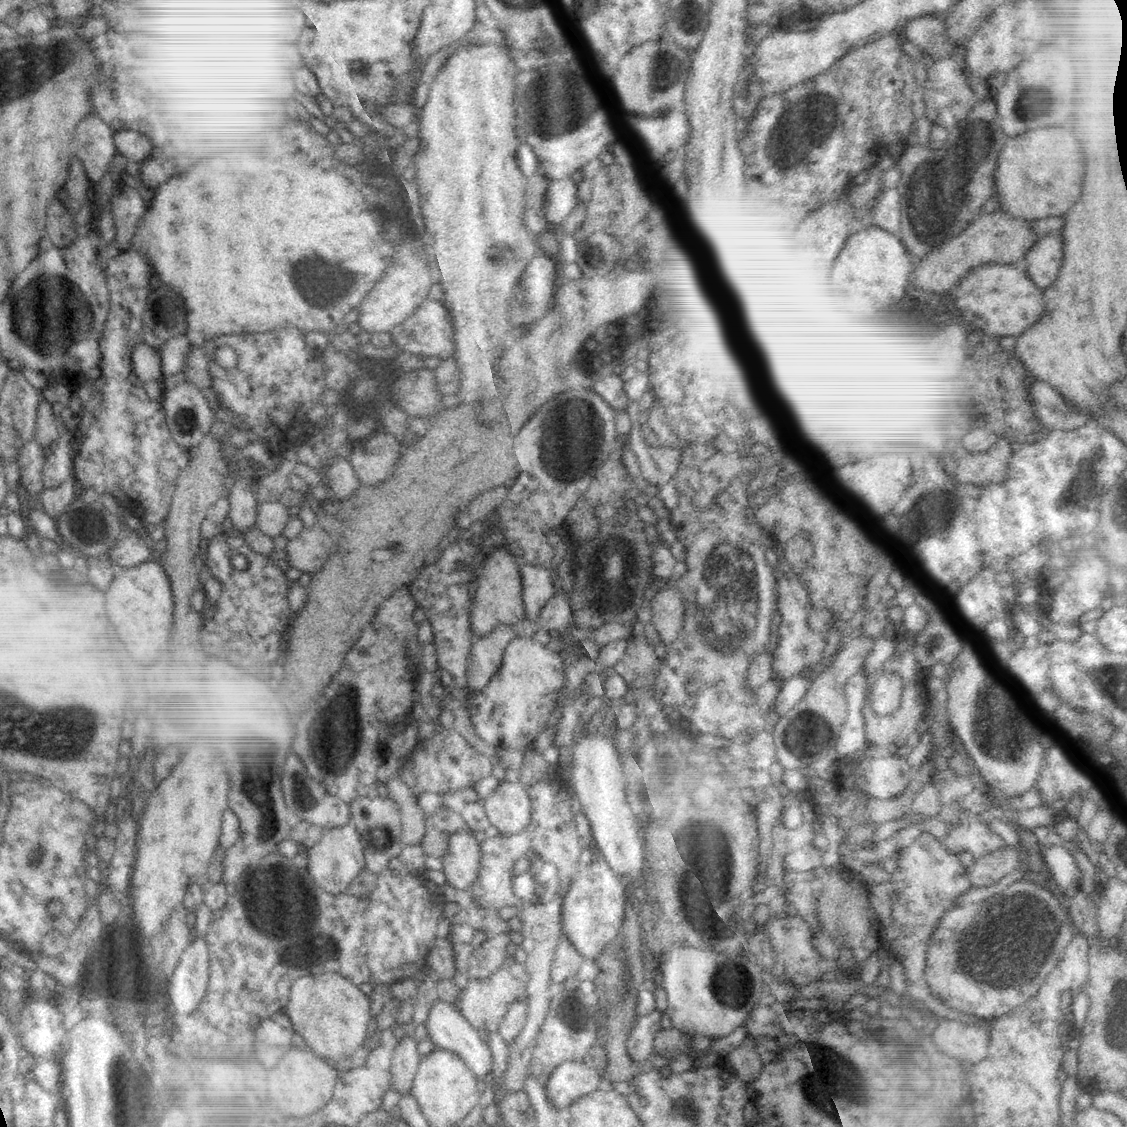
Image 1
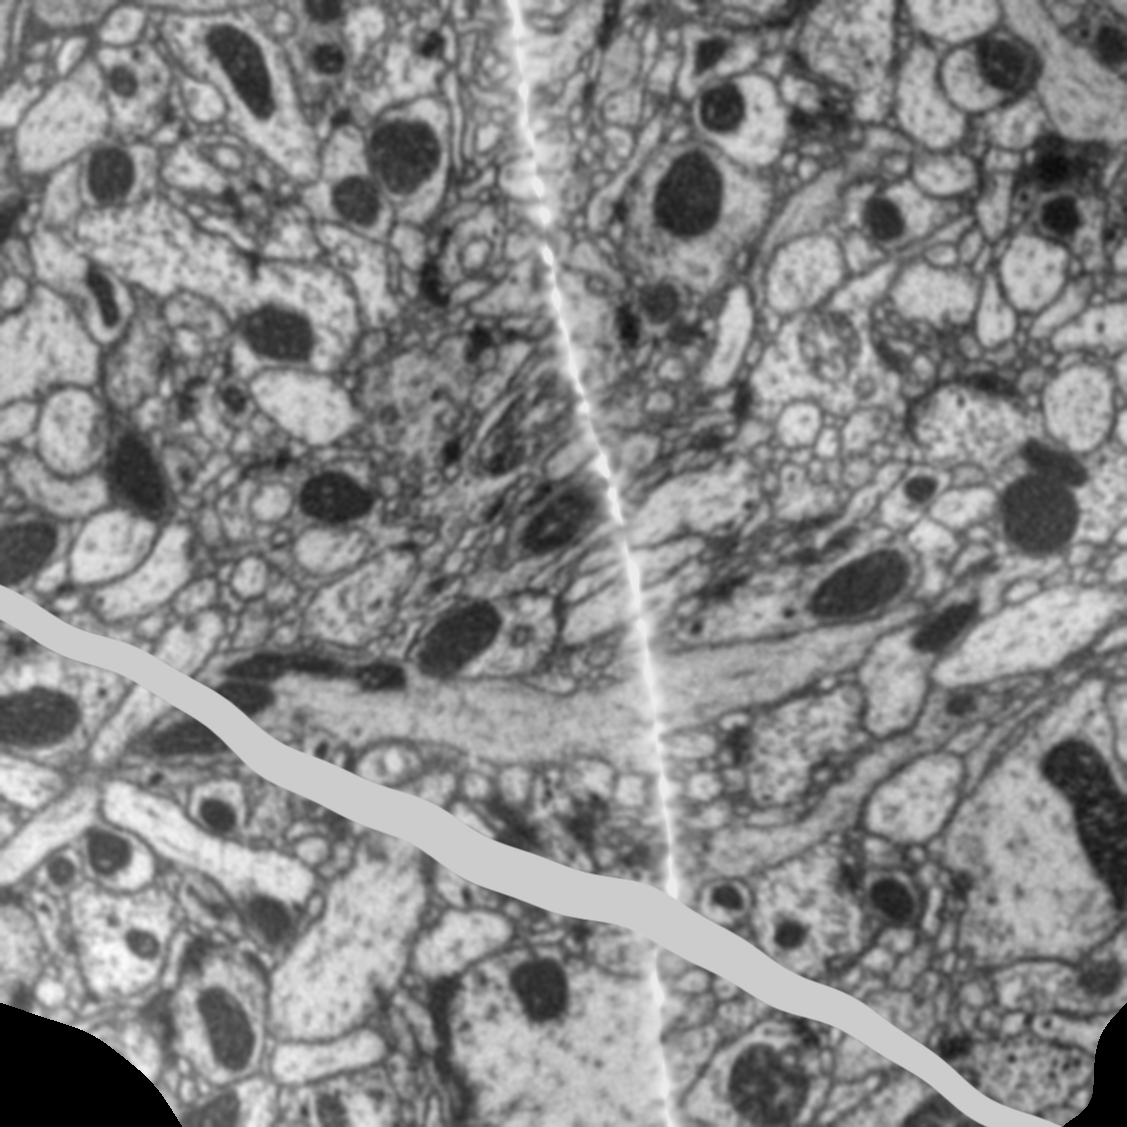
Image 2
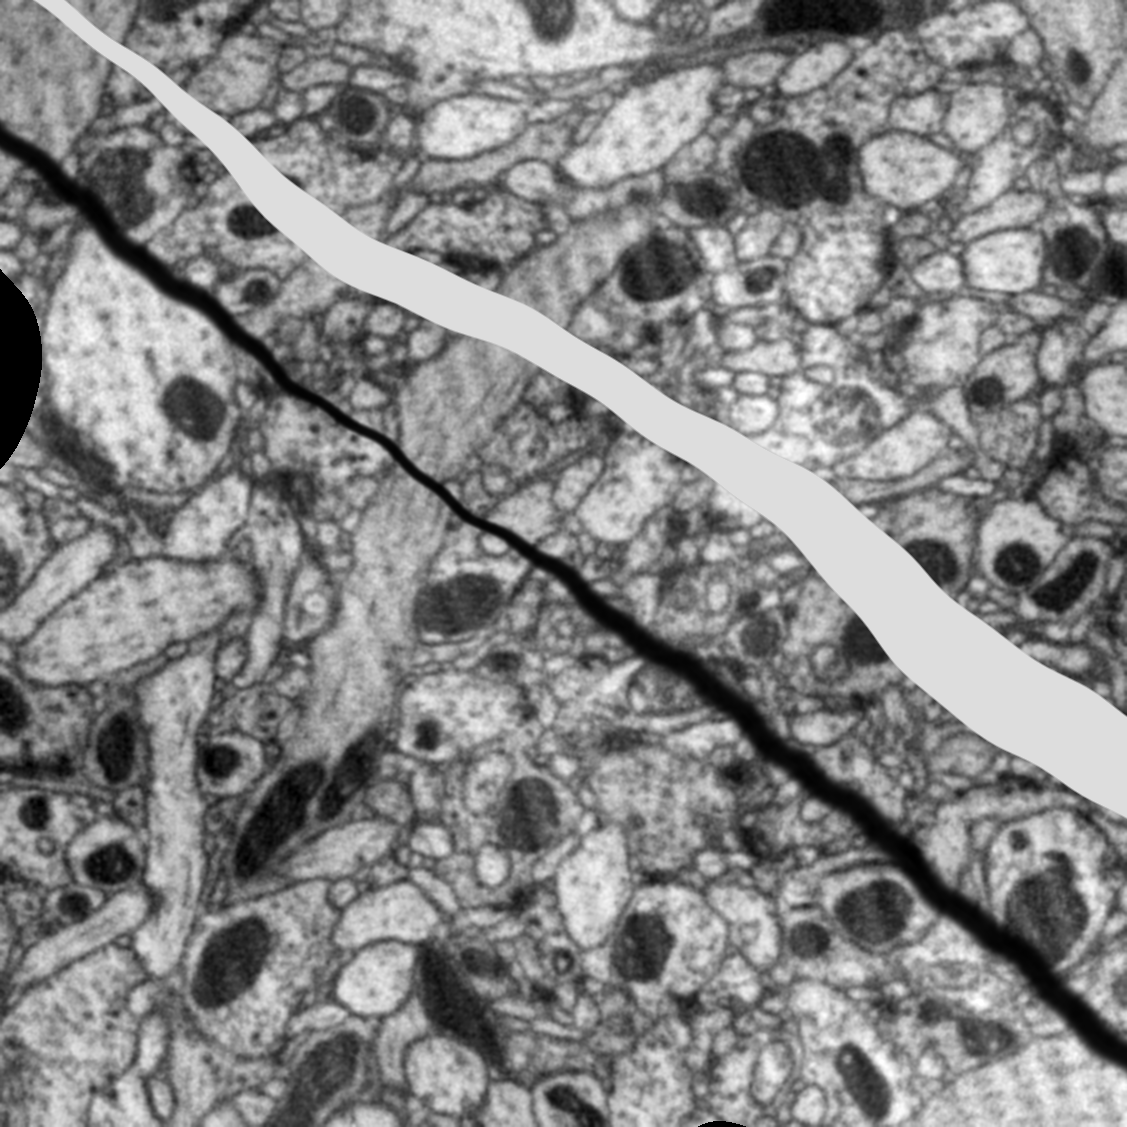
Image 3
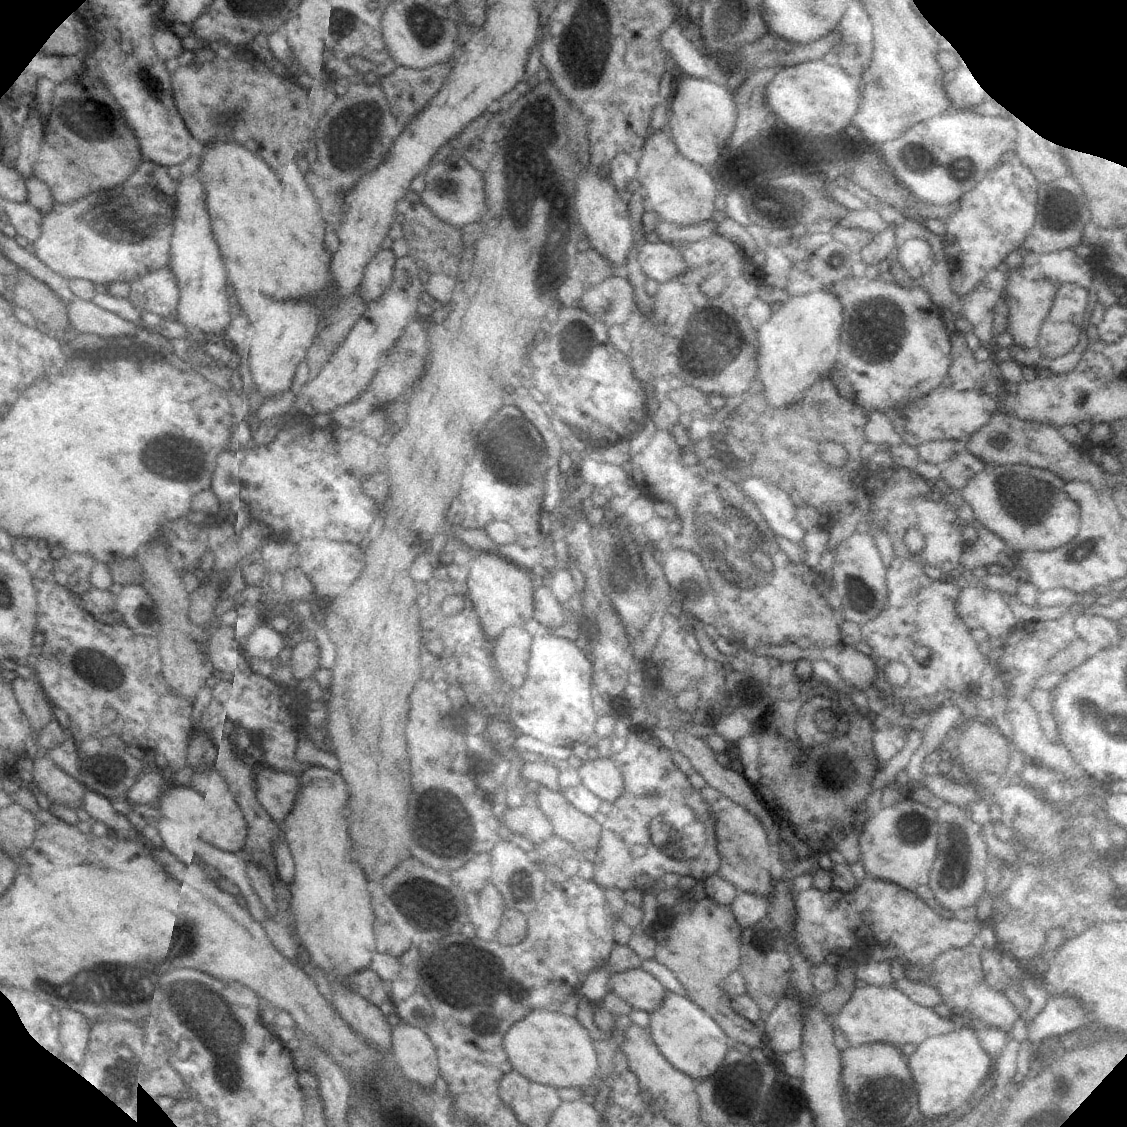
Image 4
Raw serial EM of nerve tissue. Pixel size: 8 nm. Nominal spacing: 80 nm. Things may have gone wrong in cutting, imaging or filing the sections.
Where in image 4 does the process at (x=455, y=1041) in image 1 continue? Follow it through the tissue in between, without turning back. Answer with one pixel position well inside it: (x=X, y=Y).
(x=639, y=989)

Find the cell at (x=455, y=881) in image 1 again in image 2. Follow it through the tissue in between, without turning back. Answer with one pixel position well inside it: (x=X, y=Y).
(x=863, y=427)

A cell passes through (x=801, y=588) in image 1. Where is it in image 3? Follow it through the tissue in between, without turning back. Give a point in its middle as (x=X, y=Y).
(x=699, y=741)

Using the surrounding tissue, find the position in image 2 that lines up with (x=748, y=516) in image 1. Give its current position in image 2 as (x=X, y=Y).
(x=448, y=475)

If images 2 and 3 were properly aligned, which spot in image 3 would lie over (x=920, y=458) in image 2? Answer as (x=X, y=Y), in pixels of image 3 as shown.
(x=786, y=296)

